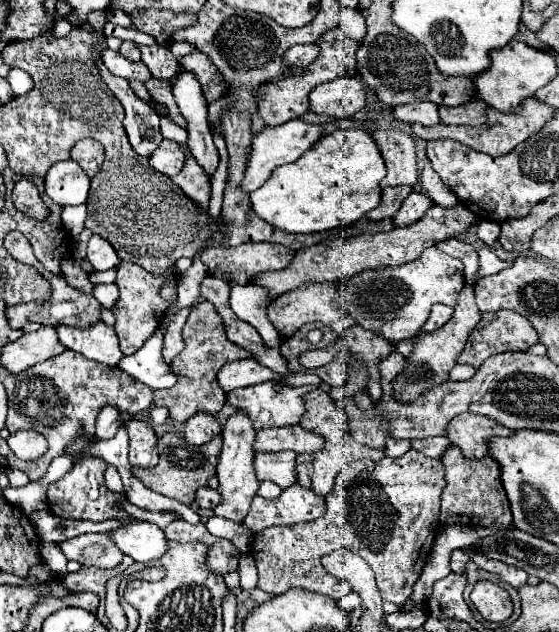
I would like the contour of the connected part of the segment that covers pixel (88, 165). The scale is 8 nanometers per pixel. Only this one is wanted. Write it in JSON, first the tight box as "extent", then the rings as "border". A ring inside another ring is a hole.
{"extent":[71,139,105,177],"border":[[[81,139],[71,149],[71,159],[79,163],[89,177],[95,177],[105,159],[105,151],[103,151],[103,145],[97,143],[95,139]]]}

